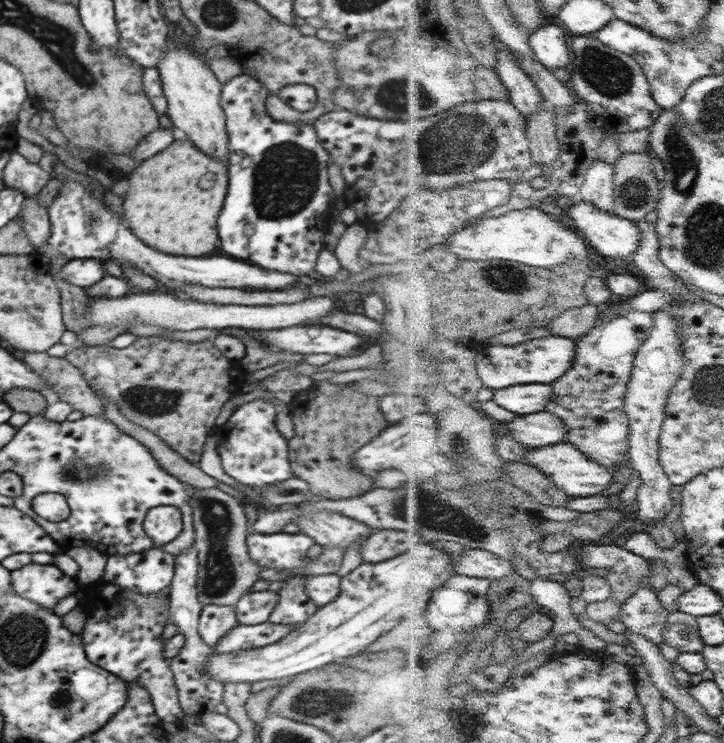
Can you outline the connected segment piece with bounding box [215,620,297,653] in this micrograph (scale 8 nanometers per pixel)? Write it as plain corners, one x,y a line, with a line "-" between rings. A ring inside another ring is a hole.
264,622
253,626
240,625
228,631
216,645
215,650
223,653
241,650
261,649
282,641
288,637
297,626
282,626
272,622

